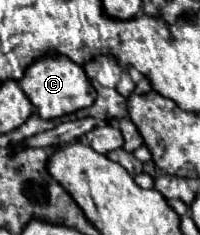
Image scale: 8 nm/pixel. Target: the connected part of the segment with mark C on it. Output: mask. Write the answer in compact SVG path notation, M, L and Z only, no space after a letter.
M47 54L37 58L27 70L25 76L19 80L23 92L27 94L27 98L31 100L31 104L37 108L39 116L45 120L51 118L59 118L71 112L77 112L81 108L87 108L95 102L95 88L91 86L83 66L75 64L73 60L69 60L67 56L61 54Z

